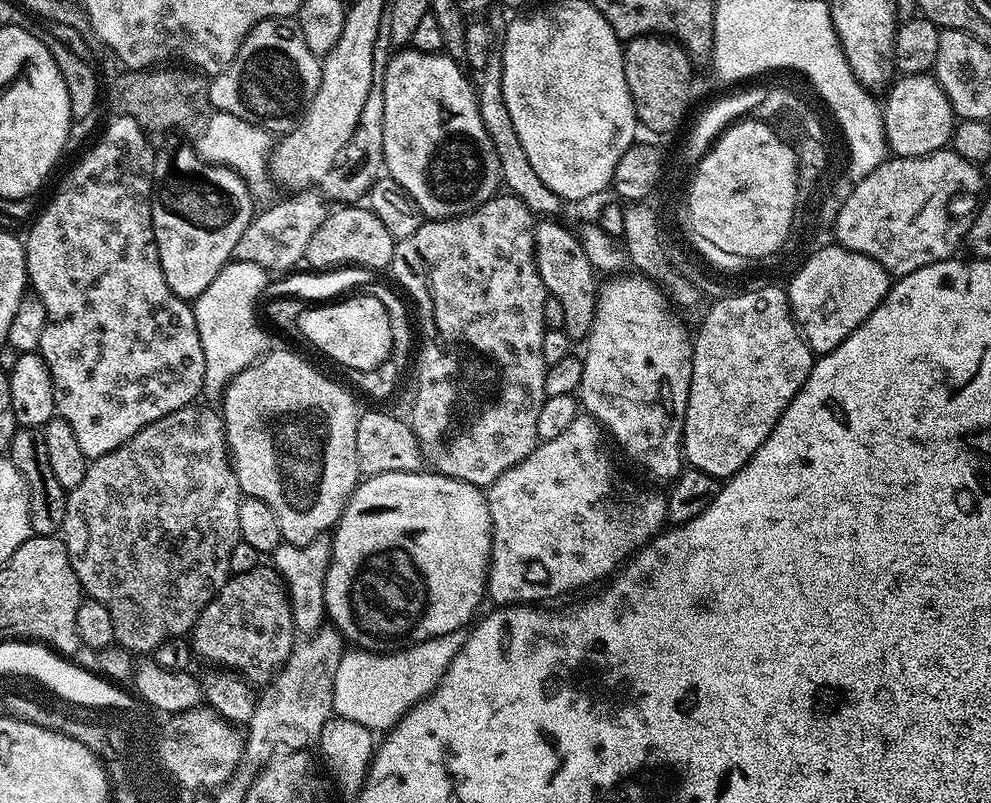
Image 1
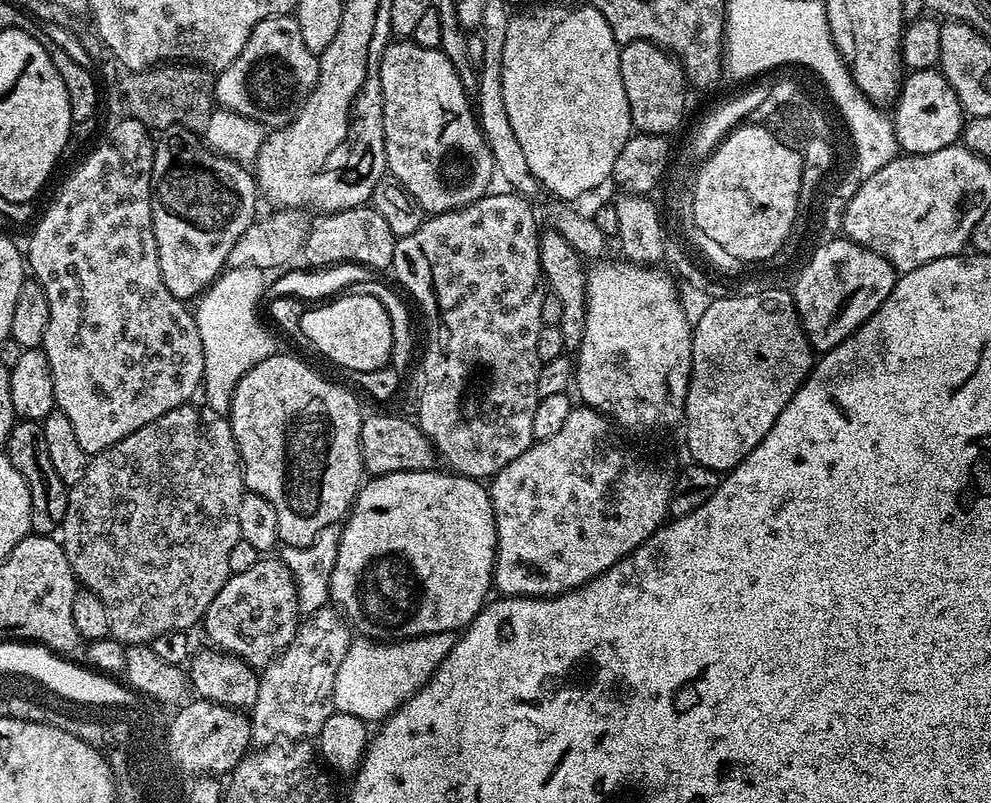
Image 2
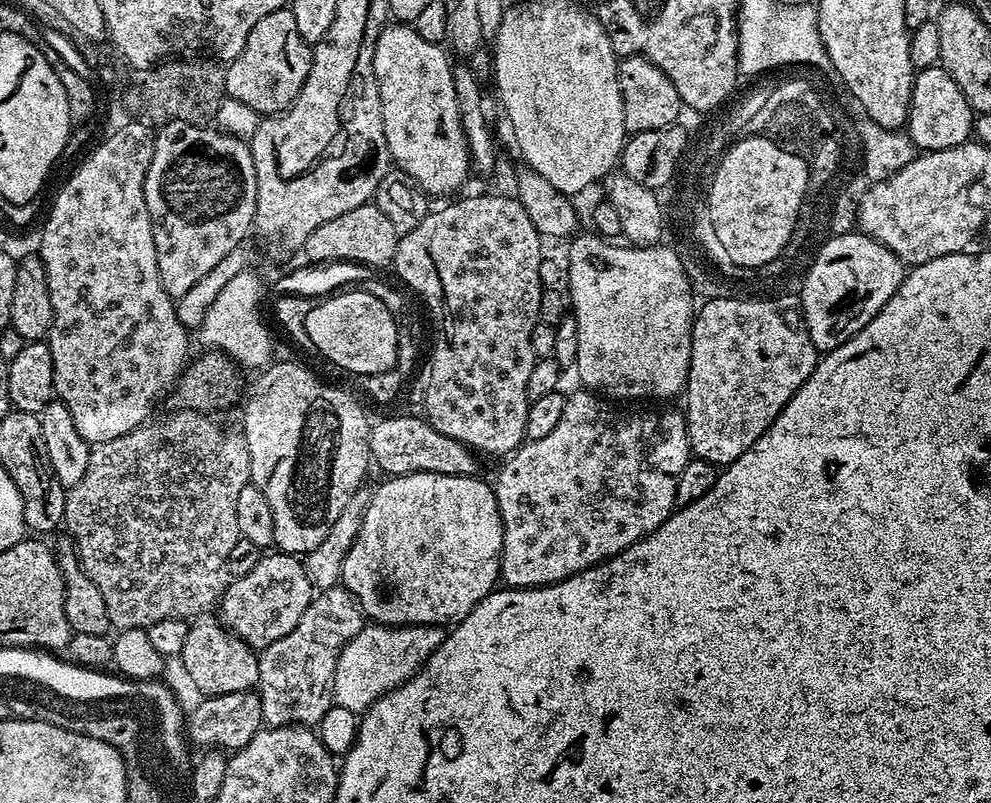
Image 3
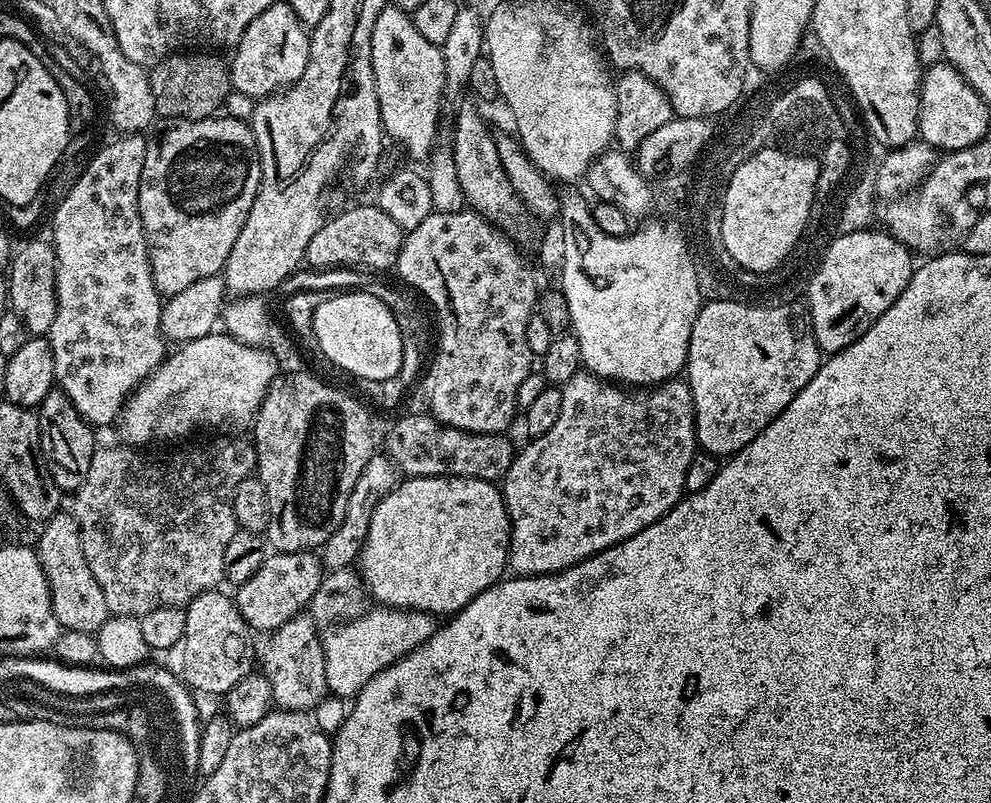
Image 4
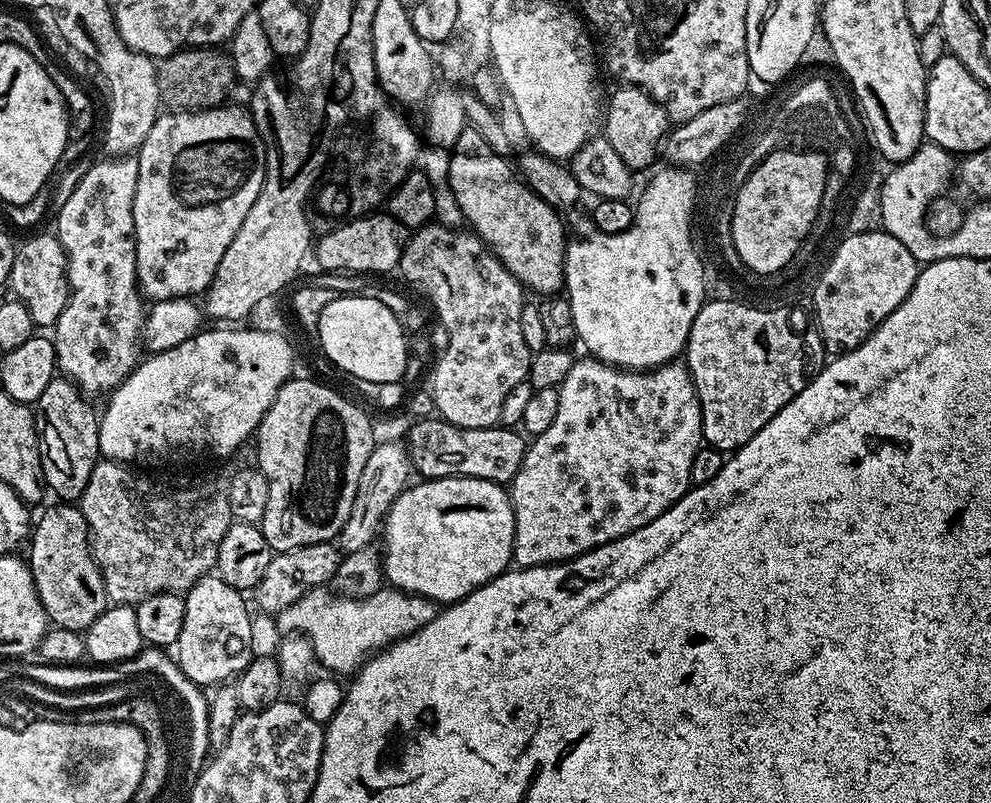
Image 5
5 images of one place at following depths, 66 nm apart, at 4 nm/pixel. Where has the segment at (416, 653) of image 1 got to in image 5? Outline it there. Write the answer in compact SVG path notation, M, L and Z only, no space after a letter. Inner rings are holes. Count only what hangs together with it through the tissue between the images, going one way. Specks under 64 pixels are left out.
M324 586L312 588L302 598L298 598L298 602L286 606L286 610L275 617L276 628L280 634L306 636L312 644L319 667L329 668L332 671L329 673L344 678L351 677L370 654L422 630L422 626L433 620L438 611L436 601L429 600L427 596L414 596L411 592L402 592L391 586L381 587L380 591L365 600L332 600L333 593L328 593L328 590Z

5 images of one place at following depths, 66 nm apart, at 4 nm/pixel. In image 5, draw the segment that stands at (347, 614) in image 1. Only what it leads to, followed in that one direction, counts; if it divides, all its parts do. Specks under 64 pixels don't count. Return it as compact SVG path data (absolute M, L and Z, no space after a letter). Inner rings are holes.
M447 476L441 480L429 479L424 484L413 483L401 492L400 497L392 503L392 509L384 518L382 529L382 563L384 565L384 578L391 587L399 588L402 592L411 592L414 596L427 596L429 600L436 601L437 605L447 606L466 598L474 590L478 590L486 582L490 582L495 576L509 571L513 563L512 551L514 550L514 538L516 537L516 523L514 522L514 510L512 509L511 495L506 491L505 485L495 484L482 478L470 478L469 476Z

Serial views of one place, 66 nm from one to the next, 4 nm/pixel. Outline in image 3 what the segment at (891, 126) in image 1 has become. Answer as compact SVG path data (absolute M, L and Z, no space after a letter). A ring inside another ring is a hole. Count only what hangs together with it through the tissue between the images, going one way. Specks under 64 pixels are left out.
M943 66L919 69L912 82L912 97L906 125L906 135L912 139L917 149L937 152L950 146L967 144L973 132L974 113L958 82L950 78Z

